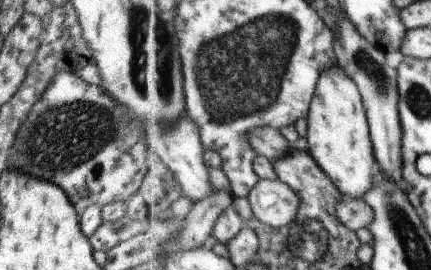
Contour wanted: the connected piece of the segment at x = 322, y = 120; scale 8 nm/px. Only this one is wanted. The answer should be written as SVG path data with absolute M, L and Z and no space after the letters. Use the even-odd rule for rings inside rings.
M340 63L324 72L320 78L308 118L308 151L346 197L365 198L375 185L375 163L378 162L371 120L359 83Z

